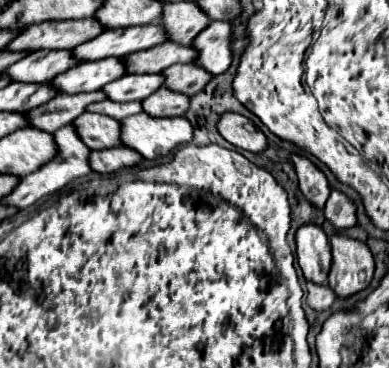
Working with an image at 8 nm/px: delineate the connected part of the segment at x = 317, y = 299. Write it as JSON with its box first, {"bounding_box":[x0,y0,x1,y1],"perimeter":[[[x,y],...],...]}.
{"bounding_box":[306,280,336,312],"perimeter":[[[308,280],[308,298],[306,300],[308,300],[310,308],[314,308],[316,312],[328,310],[332,306],[334,298],[336,298],[336,294],[328,284],[320,286],[320,284],[314,284],[314,282]]]}

